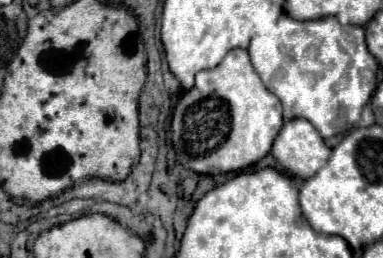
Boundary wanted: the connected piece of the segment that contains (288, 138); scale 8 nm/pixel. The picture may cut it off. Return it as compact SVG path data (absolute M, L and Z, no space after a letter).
M292 119L280 129L272 145L272 155L292 175L310 179L322 165L326 165L330 147L306 119Z

